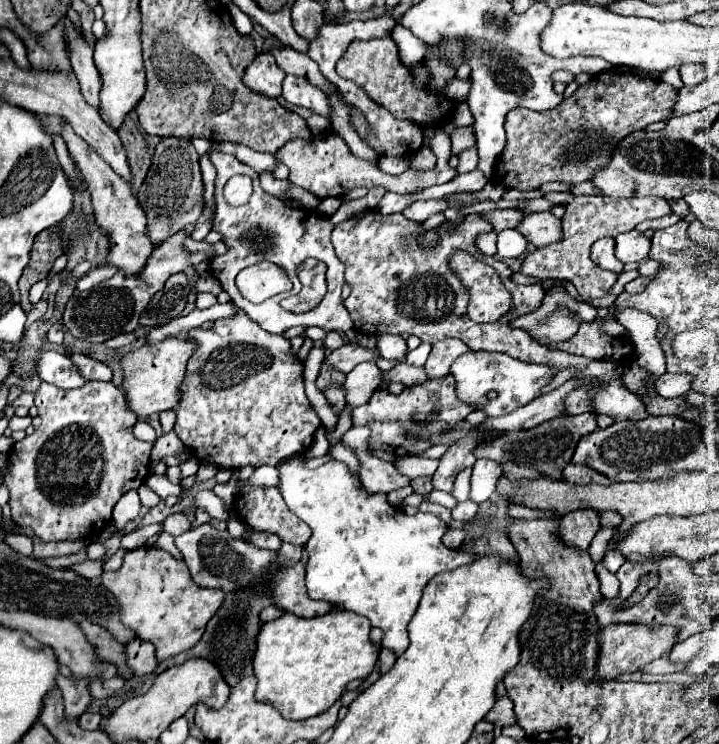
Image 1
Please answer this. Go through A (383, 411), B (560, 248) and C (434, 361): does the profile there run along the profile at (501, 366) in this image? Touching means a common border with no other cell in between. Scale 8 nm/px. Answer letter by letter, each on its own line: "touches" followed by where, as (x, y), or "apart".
A: touches (455, 380)
B: apart
C: touches (456, 357)

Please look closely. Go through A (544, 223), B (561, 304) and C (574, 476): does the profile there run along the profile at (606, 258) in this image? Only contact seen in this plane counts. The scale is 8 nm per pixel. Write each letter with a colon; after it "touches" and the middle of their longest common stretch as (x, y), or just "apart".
A: apart
B: apart
C: apart

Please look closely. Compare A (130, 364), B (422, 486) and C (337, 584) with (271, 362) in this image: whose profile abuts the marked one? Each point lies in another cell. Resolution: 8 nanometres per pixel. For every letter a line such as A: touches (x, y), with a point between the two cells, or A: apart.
A: touches (185, 369)
B: apart
C: touches (289, 457)

